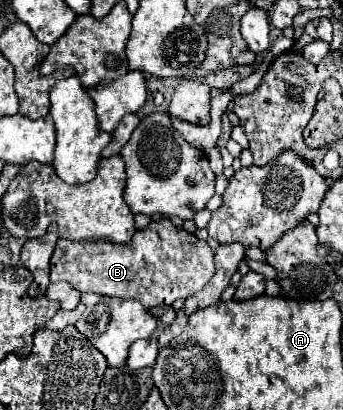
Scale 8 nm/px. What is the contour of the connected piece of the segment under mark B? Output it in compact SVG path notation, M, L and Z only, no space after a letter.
M167 218L161 222L151 222L147 228L137 230L129 244L113 244L113 242L73 242L73 240L57 240L53 258L51 258L51 282L69 282L79 292L97 292L103 296L123 298L123 300L139 300L145 308L153 306L171 306L177 298L187 298L199 292L215 274L213 266L213 250L205 240L199 240L195 234L189 234L183 228L175 228Z

